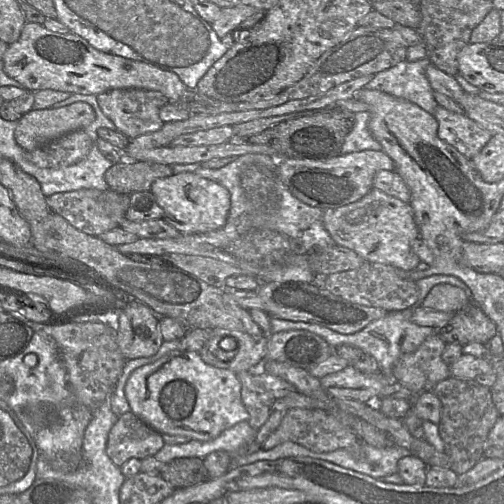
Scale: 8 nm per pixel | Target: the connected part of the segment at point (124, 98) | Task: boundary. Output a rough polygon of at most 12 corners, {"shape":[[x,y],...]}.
{"shape":[[155,90],[98,94],[103,113],[132,140],[164,125]]}

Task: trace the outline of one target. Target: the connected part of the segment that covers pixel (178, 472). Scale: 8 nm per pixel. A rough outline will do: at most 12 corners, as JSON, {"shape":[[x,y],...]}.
{"shape":[[198,457],[165,463],[160,476],[175,489],[209,479]]}

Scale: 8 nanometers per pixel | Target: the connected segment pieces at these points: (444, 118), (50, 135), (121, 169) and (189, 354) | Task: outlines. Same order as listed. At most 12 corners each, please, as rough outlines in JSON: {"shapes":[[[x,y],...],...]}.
{"shapes":[[[438,105],[438,137],[468,159],[492,137],[466,114]],[[82,101],[30,110],[14,137],[32,151],[94,120]],[[123,159],[105,173],[109,189],[149,191],[171,166]],[[174,350],[135,369],[131,411],[213,440],[249,419],[237,374]]]}

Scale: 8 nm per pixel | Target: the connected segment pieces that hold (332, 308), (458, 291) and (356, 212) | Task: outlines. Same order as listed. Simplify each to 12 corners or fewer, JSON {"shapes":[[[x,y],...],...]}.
{"shapes":[[[261,282],[271,317],[356,333],[388,314],[312,283]],[[437,284],[421,307],[455,313],[470,295],[451,284]],[[372,188],[323,210],[336,245],[404,271],[421,262],[410,203]]]}

